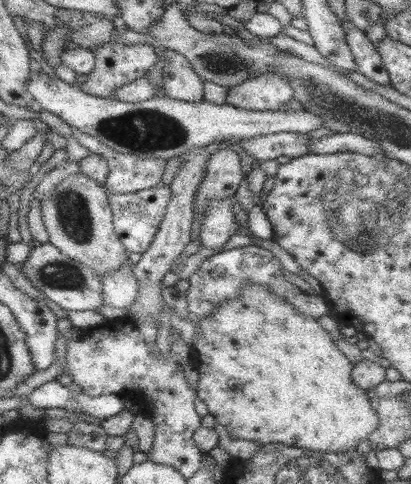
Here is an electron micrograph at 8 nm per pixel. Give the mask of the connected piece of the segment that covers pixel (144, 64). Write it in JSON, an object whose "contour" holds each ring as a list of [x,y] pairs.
{"contour":[[[112,40],[98,46],[94,54],[94,70],[88,74],[86,81],[80,84],[80,88],[86,94],[108,99],[112,98],[115,94],[115,90],[122,85],[144,76],[159,59],[158,51],[149,44],[132,44],[128,46],[124,43],[116,43]]]}

